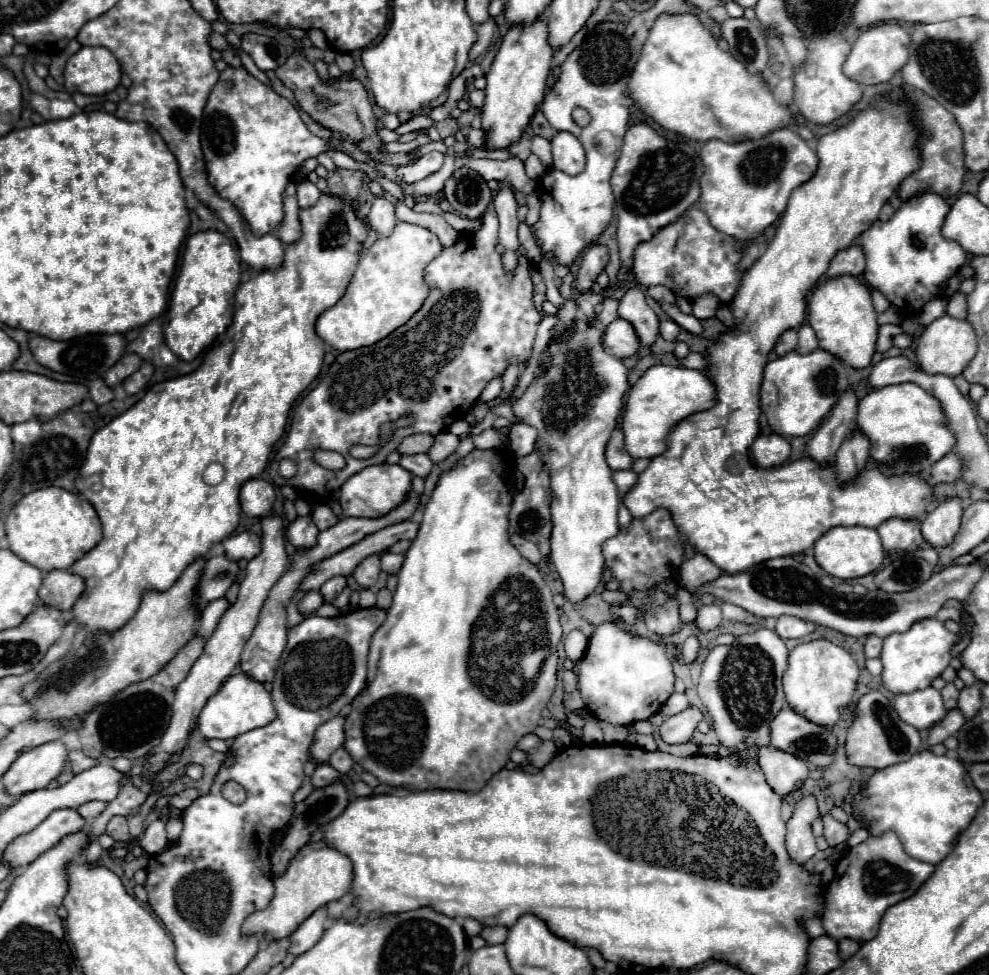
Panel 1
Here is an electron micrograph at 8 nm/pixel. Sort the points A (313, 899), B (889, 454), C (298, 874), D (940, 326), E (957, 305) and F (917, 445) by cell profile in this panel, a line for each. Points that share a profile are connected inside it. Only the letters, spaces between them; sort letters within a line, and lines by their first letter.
A C
B F
D
E

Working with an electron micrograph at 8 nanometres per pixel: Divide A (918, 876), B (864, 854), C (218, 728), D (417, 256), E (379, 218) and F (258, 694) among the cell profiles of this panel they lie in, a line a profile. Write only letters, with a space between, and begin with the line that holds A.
A B
C F
D
E

